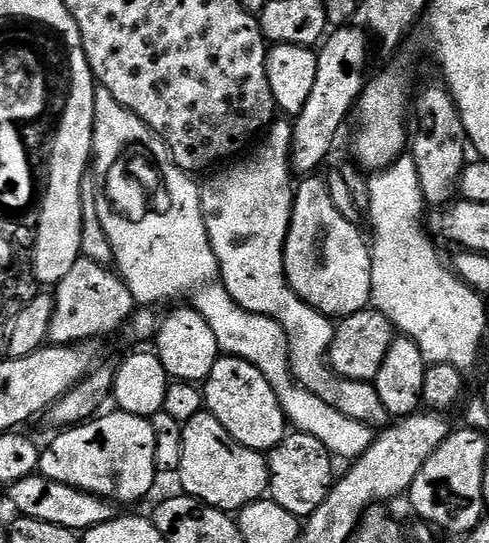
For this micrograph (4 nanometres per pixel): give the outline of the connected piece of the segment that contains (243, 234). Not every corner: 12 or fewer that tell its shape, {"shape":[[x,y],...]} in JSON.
{"shape":[[290,121],[202,183],[230,301],[283,325],[296,382],[383,428],[375,385],[329,365],[336,323],[303,302],[283,249]]}

